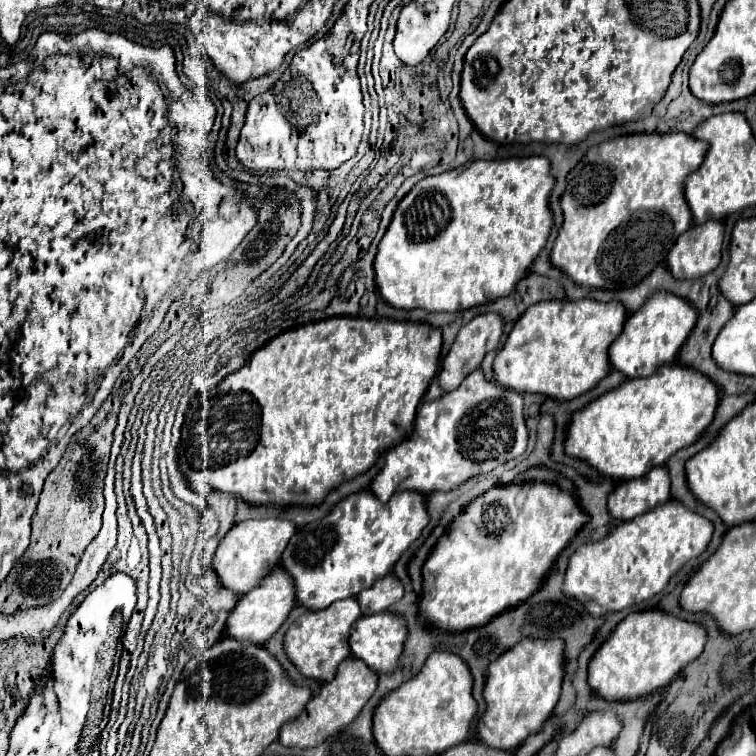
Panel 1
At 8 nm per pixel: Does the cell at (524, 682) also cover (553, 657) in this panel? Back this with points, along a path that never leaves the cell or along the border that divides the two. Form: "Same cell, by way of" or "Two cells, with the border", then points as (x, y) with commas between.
Same cell, by way of (541, 660)

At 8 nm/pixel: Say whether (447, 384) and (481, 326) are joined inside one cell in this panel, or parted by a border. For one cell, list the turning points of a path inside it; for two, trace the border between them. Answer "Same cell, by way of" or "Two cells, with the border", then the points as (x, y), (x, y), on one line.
Same cell, by way of (468, 344), (481, 338)

